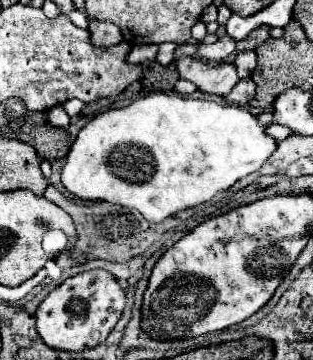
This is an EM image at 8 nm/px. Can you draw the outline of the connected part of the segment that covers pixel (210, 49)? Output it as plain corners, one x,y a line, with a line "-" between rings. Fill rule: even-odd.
224,34
222,38
218,38
216,44
210,44
210,46
208,46
208,44
200,44
198,54
200,54
204,60
208,60
208,62
222,62
222,60
226,60
234,50
236,50
236,40
230,38
228,34

